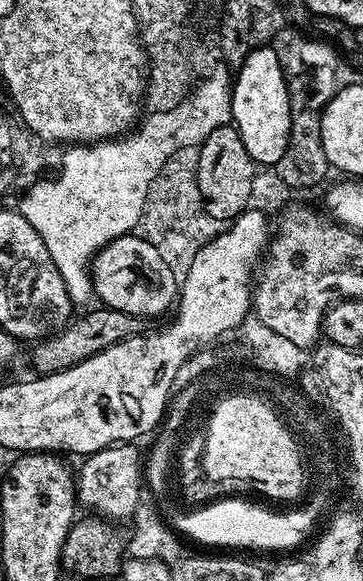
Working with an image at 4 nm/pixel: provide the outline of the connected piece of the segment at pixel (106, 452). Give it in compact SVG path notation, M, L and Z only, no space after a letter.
M119 444L116 446L109 446L100 452L89 455L85 459L86 462L82 466L82 471L77 471L76 474L76 498L79 503L82 502L87 506L91 515L104 518L107 520L115 520L114 518L133 519L134 512L143 497L142 488L144 492L144 462L141 458L138 459L139 447L134 444Z

